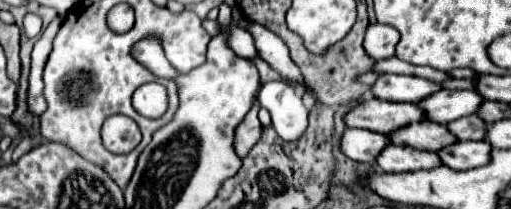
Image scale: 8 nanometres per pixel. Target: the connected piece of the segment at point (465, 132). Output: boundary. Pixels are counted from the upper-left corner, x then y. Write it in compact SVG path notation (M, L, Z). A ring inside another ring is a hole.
M462 116L460 120L452 120L452 124L446 126L456 140L484 140L484 128L486 122L474 116Z

